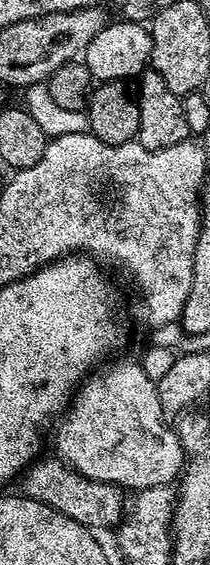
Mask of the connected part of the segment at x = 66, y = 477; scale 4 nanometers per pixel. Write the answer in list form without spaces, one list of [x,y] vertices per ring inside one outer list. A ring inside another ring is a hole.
[[[40,457],[22,472],[22,494],[33,501],[41,501],[41,505],[49,505],[49,509],[57,509],[57,513],[65,513],[65,517],[73,517],[73,521],[77,521],[83,527],[118,528],[125,518],[124,488],[115,487],[111,483],[93,481],[66,466],[62,459],[50,458]]]

